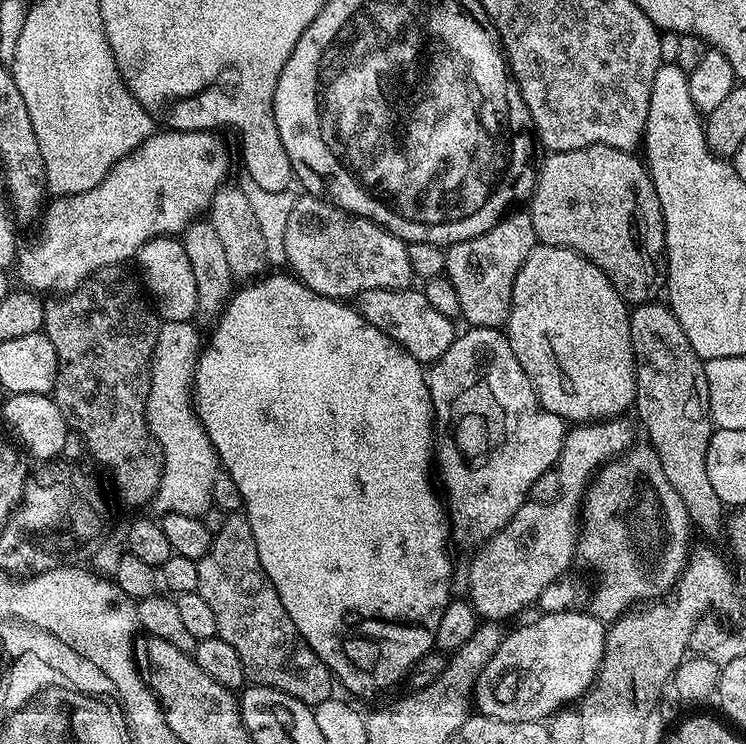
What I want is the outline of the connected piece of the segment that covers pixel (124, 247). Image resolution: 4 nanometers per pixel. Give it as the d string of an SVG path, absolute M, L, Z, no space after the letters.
M163 130L144 140L126 159L120 161L94 190L73 196L58 196L43 209L44 229L37 240L19 249L14 273L32 294L67 294L86 278L111 264L124 264L140 247L156 236L176 236L211 205L214 194L225 183L228 148L213 131Z

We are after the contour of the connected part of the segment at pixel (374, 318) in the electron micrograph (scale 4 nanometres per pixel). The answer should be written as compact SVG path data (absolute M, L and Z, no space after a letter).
M379 288L370 290L363 297L362 311L364 317L382 334L386 334L398 346L402 346L422 366L431 366L446 350L450 350L456 341L458 328L455 328L453 317L438 314L430 302L426 302L423 291L412 288Z

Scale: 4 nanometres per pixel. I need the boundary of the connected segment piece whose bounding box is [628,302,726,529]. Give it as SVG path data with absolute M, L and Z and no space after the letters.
M664 302L635 305L629 311L630 346L636 363L634 412L644 423L647 443L658 454L666 482L682 498L689 521L697 529L712 528L725 519L726 505L718 498L706 475L706 450L714 431L705 361L690 346L678 318Z

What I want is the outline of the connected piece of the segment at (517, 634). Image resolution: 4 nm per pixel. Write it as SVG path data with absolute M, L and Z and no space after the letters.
M573 610L570 612L546 612L537 615L533 624L509 631L502 646L490 658L486 670L478 678L474 689L474 708L479 715L489 716L502 722L543 721L552 713L579 701L596 681L596 675L604 653L606 635L605 621L592 615L591 611Z

